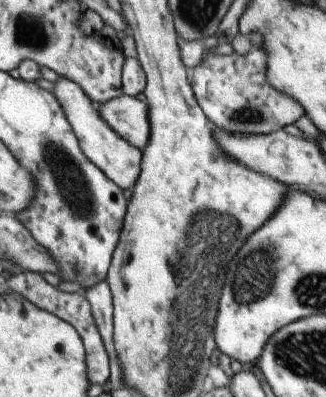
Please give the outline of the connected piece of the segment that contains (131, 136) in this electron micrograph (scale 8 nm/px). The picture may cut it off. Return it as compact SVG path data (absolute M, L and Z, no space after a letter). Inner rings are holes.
M121 94L104 104L97 104L105 123L129 145L142 150L147 145L150 125L145 99Z

